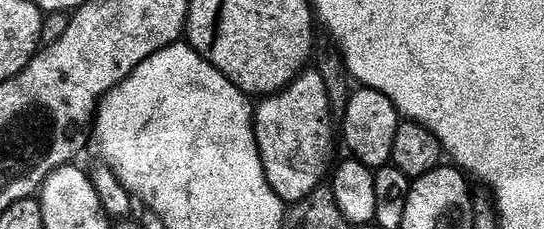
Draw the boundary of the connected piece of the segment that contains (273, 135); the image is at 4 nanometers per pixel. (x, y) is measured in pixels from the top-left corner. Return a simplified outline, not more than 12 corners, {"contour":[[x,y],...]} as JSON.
{"contour":[[320,73],[263,99],[254,133],[287,205],[323,187],[336,124]]}

